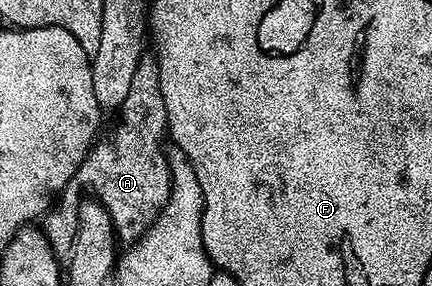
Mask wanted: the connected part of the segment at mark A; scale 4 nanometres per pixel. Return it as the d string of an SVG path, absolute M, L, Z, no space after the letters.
M142 57L139 68L135 68L131 92L127 92L127 100L123 100L123 104L116 110L115 118L117 123L109 138L102 137L89 149L83 164L61 191L55 208L44 215L45 239L58 256L68 255L73 249L77 207L83 201L81 190L90 190L93 193L90 195L105 207L118 239L125 244L132 244L142 238L159 216L163 204L167 204L171 192L171 172L165 155L166 147L161 146L161 141L166 141L169 121L161 95L159 68L152 57Z

